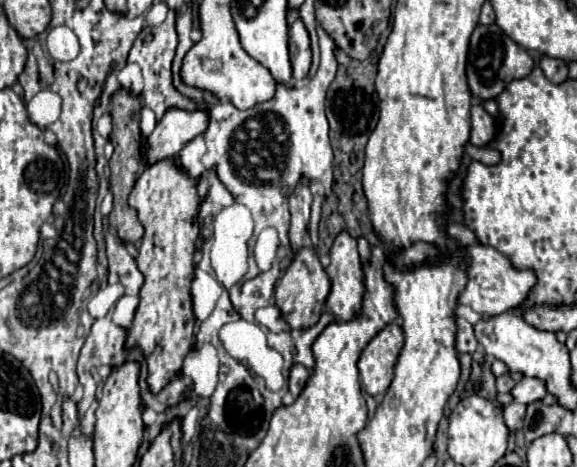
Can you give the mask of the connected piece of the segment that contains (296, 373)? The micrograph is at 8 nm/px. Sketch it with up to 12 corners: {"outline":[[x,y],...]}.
{"outline":[[304,365],[290,367],[288,387],[294,397],[300,395],[310,377]]}

